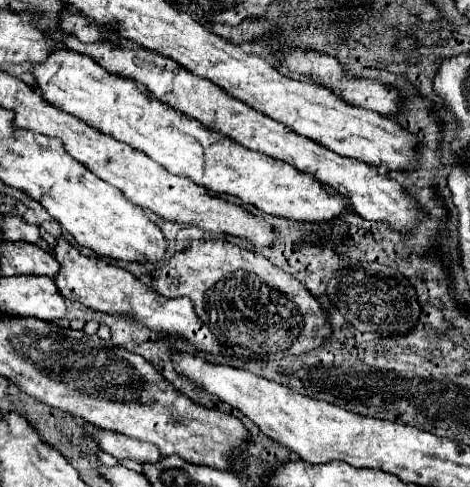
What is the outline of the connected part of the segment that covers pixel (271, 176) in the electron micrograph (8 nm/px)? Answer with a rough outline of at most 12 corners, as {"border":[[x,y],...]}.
{"border":[[57,49],[33,75],[51,105],[169,173],[269,215],[351,209],[145,85]]}

